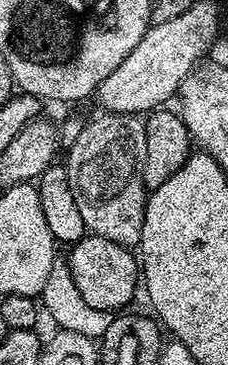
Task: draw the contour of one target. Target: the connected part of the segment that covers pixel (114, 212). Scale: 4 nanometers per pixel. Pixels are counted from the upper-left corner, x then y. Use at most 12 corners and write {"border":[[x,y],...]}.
{"border":[[100,113],[65,157],[85,228],[137,246],[144,119]]}

